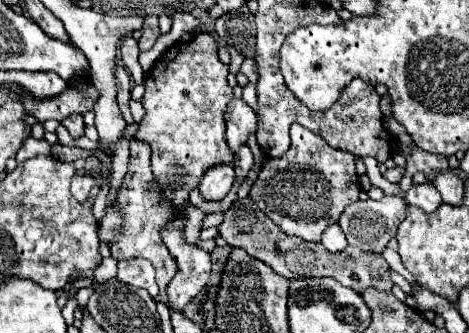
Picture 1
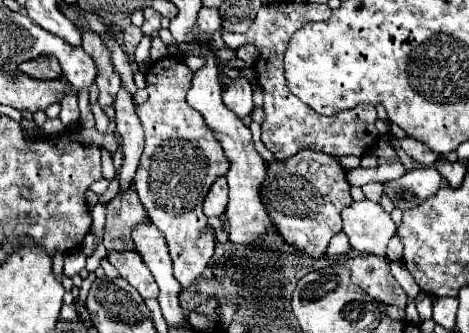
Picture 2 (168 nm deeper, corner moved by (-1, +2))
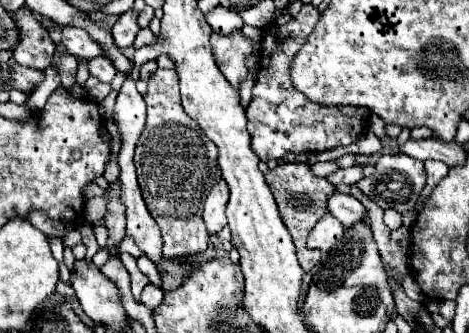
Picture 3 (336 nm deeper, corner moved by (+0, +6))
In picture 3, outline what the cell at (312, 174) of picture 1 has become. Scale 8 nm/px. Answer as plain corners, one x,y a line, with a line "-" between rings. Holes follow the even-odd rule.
287,162
283,166
277,166
277,168
269,170
265,174
265,180
267,180
267,184
269,184
269,188
275,196
281,220
283,220
283,224
287,226
287,230
293,238
299,264
305,272
309,272
321,260
321,252
307,250
305,240
307,240
307,234
317,224
317,220
327,214
327,198
335,192
335,186
327,178
317,178
307,164
299,164
299,162
293,162
293,164

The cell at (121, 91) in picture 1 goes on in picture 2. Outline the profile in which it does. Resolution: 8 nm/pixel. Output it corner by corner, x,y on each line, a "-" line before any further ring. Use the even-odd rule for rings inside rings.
126,88
118,92
114,110
116,110
114,118
116,128
122,134
122,148
124,148
124,164
118,172
118,180
120,180
120,190
126,190
134,180
134,172
138,168
138,160
144,150
144,130
136,114
132,94

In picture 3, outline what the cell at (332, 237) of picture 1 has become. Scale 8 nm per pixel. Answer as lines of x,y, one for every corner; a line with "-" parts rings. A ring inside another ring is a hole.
327,214
327,216
321,218
321,220
315,224
315,228
309,232
307,248
327,252
327,250
343,236
343,232
345,232
343,224
339,224
337,218
331,218
331,214

